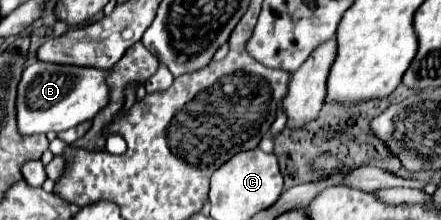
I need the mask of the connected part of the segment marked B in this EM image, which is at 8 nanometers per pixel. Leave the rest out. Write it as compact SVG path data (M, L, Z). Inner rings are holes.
M34 63L24 69L18 83L16 97L16 125L22 135L36 135L48 131L66 131L78 123L92 119L108 103L108 85L106 75L110 71L52 65L52 63Z

